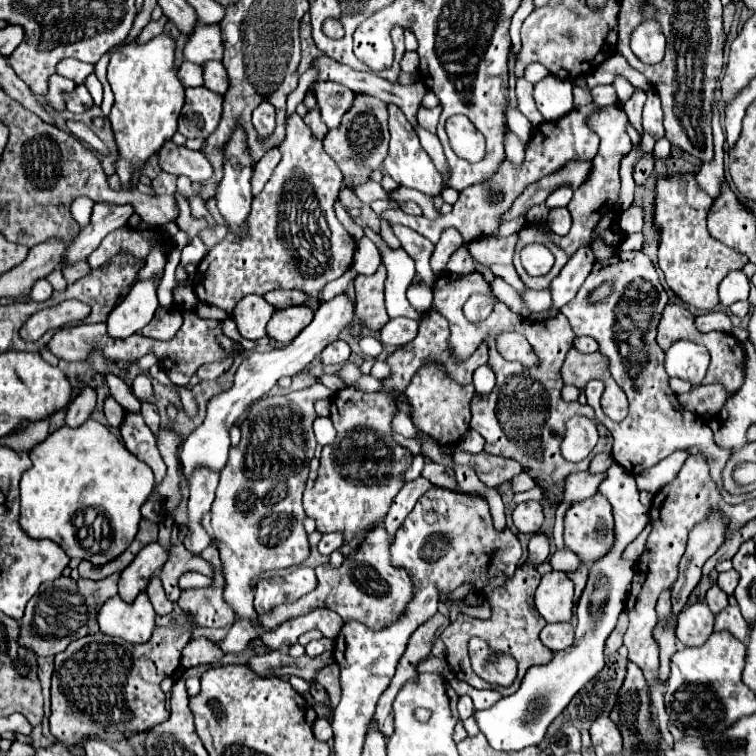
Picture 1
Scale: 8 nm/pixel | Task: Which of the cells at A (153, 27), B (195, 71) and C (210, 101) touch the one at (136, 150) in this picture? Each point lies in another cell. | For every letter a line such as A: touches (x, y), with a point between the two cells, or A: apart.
A: touches (149, 39)
B: touches (179, 78)
C: touches (181, 109)

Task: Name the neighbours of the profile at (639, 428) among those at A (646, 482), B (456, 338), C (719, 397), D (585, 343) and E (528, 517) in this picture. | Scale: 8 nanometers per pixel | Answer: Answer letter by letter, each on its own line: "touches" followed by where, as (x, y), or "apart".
A: touches (663, 459)
B: touches (592, 409)
C: touches (687, 409)
D: touches (592, 337)
E: apart

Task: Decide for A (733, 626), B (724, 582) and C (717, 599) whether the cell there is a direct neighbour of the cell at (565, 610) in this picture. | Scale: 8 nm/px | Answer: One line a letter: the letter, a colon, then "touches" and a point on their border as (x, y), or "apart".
A: apart
B: apart
C: apart

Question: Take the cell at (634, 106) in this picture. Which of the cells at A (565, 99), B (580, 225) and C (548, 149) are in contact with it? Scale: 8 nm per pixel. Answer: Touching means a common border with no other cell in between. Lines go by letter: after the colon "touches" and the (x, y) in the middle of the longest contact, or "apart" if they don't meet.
A: apart
B: touches (625, 113)
C: apart

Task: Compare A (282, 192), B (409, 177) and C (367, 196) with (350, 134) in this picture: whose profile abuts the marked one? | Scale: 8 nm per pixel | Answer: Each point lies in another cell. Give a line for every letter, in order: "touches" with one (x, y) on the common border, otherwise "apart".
A: touches (333, 160)
B: touches (389, 133)
C: touches (356, 183)

